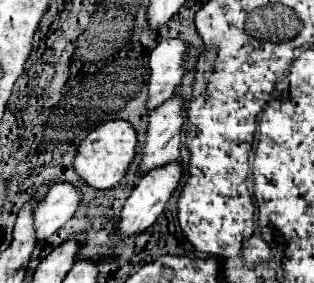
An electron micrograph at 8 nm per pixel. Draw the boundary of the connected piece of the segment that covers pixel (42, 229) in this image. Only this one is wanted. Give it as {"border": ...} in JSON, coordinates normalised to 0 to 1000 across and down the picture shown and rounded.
{"border":[[[223,643],[172,650],[140,714],[108,742],[115,834],[121,848],[159,841],[185,806],[197,806],[248,742],[261,714],[261,671]]]}

